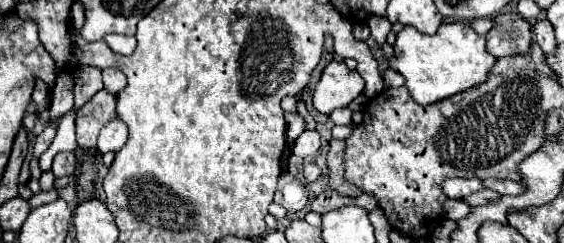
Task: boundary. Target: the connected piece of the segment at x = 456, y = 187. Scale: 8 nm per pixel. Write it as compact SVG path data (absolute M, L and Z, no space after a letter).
M473 177L473 179L447 179L443 183L443 193L449 199L463 199L465 195L471 195L479 189L483 189L483 181L477 177Z

